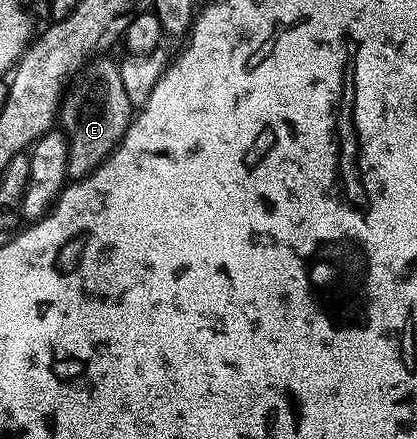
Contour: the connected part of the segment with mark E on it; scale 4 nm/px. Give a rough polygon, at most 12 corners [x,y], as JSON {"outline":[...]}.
{"outline":[[86,62],[59,108],[67,176],[87,177],[133,122],[121,67]]}

